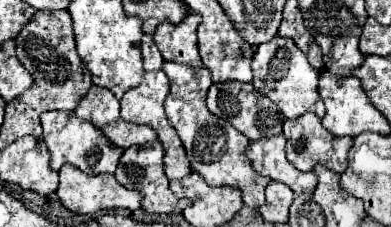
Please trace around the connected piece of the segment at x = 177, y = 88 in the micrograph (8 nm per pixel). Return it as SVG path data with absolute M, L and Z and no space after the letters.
M164 62L162 70L170 80L170 94L164 102L166 116L172 128L178 132L192 170L196 170L210 186L232 186L240 188L244 194L244 206L258 210L264 200L264 188L272 182L266 176L260 176L252 170L250 160L246 158L244 150L250 144L234 126L224 122L222 118L214 116L206 108L206 92L212 86L212 76L208 68L192 68L186 64L170 64Z

